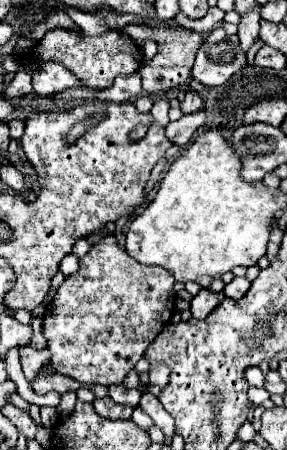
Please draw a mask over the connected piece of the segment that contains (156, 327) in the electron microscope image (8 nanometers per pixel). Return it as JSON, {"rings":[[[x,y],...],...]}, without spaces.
{"rings":[[[104,236],[92,250],[80,258],[80,270],[60,284],[56,296],[44,312],[44,338],[52,352],[52,368],[58,374],[70,376],[82,384],[122,384],[128,370],[132,370],[144,356],[152,340],[164,330],[174,312],[176,294],[172,290],[174,276],[160,266],[142,266],[116,242],[116,236]]]}

